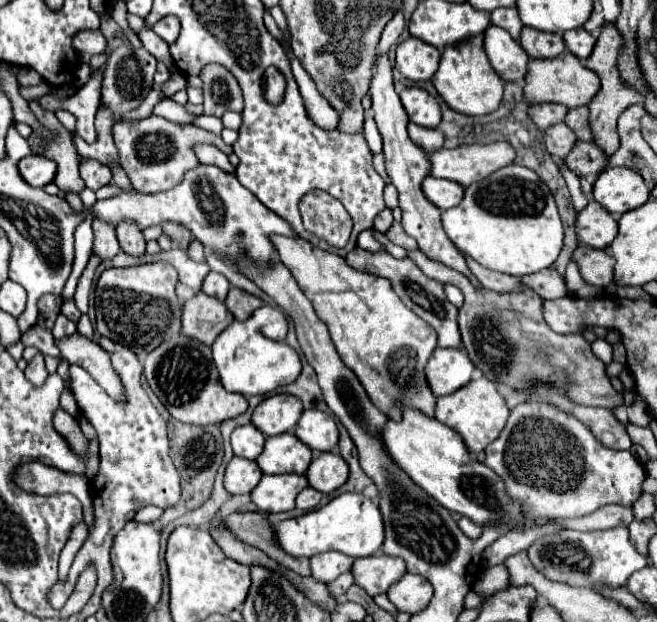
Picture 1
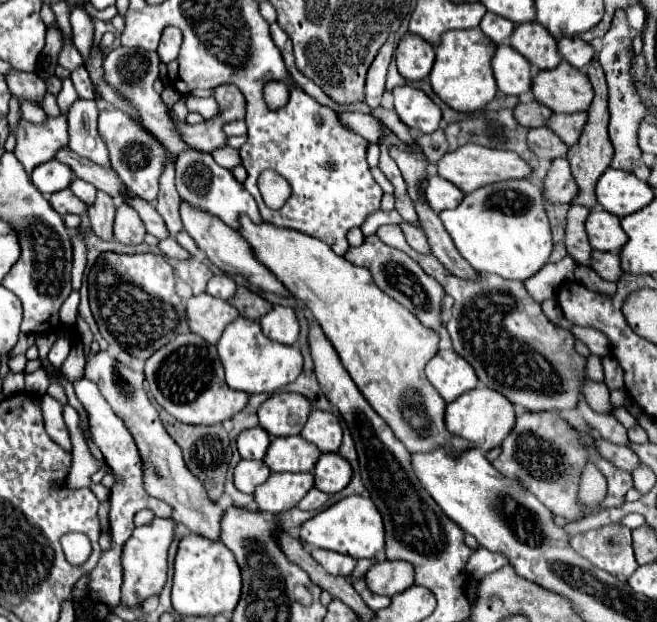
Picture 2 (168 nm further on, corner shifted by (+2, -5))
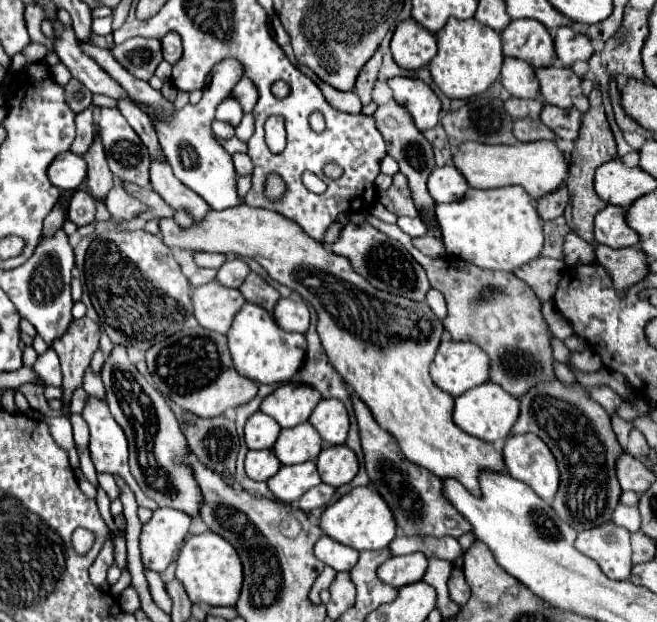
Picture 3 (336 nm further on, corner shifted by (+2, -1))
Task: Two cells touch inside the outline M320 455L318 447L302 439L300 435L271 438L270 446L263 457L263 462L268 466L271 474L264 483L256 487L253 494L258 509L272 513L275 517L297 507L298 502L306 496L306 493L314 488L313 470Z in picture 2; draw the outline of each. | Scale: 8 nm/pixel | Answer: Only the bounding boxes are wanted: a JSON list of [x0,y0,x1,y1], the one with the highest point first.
[[263,435,320,473],[253,472,314,516]]

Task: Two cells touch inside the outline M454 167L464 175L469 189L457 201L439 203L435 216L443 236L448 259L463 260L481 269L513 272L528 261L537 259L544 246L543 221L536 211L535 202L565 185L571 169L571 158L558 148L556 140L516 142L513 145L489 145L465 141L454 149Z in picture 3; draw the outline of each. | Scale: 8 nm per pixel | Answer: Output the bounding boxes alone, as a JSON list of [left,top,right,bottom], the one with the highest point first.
[[452,140,571,202],[434,186,544,272]]

